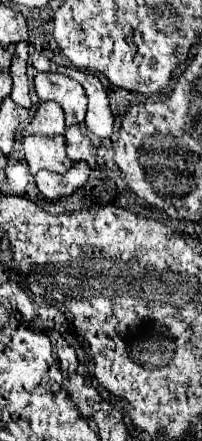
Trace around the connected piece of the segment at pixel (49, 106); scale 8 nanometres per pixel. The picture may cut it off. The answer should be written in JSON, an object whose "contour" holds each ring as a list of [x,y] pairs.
{"contour":[[[41,102],[37,106],[37,114],[32,122],[21,132],[25,137],[33,133],[45,134],[45,136],[55,136],[55,134],[65,134],[65,116],[61,112],[59,104],[53,102]]]}

